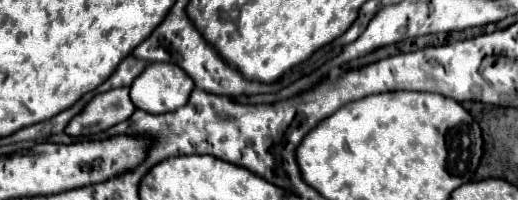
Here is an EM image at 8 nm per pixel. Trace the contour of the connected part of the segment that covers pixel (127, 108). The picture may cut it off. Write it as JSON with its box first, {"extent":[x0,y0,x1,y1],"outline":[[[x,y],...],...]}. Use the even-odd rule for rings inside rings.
{"extent":[68,87,136,135],"outline":[[[130,87],[112,89],[108,93],[96,95],[80,115],[76,115],[68,127],[68,135],[96,135],[100,131],[106,131],[124,119],[128,119],[136,107],[130,99]]]}

